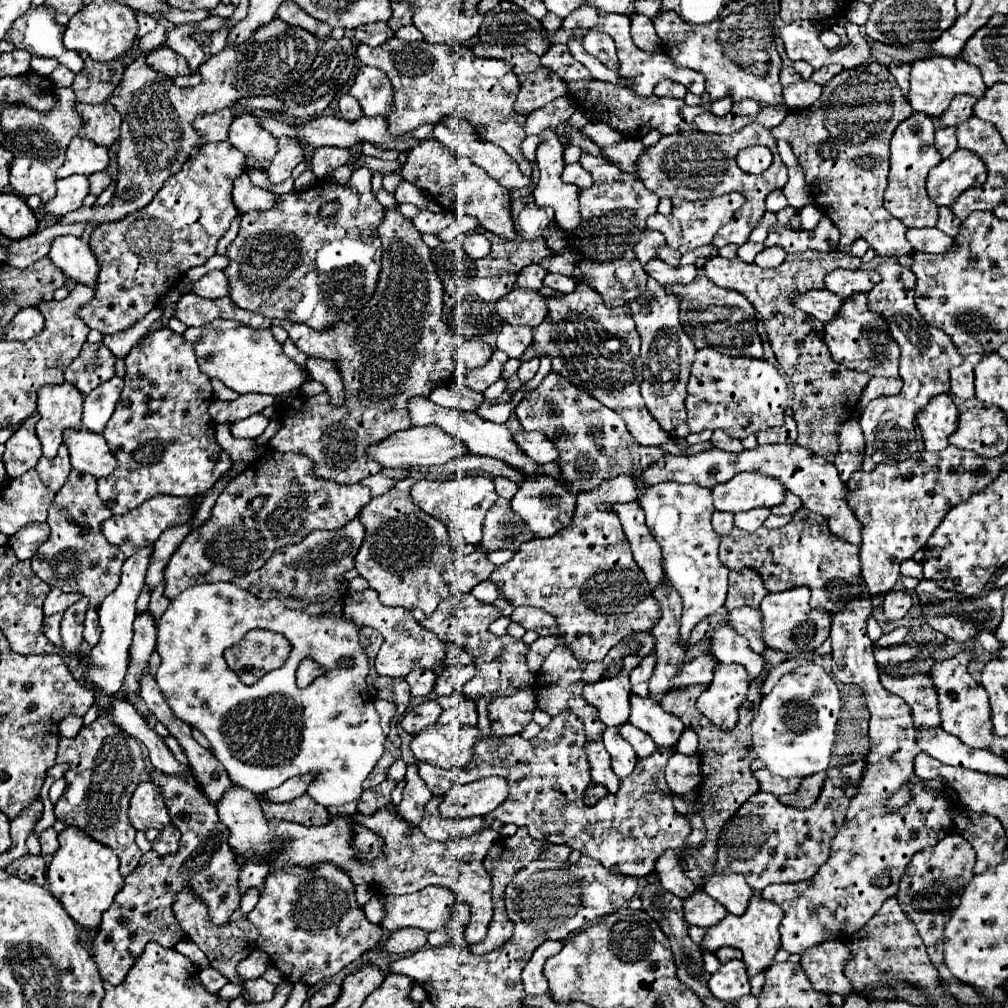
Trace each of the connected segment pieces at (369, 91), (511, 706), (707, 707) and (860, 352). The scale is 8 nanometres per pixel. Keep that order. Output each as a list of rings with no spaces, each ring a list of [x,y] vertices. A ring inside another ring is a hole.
[[[359,67],[349,93],[359,101],[367,117],[385,115],[387,119],[393,111],[393,87],[383,71],[375,67]]]
[[[515,693],[509,697],[495,695],[487,705],[493,737],[501,739],[507,735],[519,735],[523,727],[531,721],[533,709],[535,709],[533,693]]]
[[[715,665],[713,681],[705,693],[697,699],[697,709],[715,721],[723,729],[731,729],[737,721],[737,707],[747,697],[747,685],[751,677],[743,665]]]
[[[867,293],[853,295],[851,299],[843,301],[843,311],[831,319],[831,323],[825,323],[825,343],[831,351],[831,357],[859,373],[871,373],[871,371],[885,371],[891,373],[891,377],[899,377],[895,371],[897,359],[899,359],[899,345],[895,339],[891,339],[891,333],[887,331],[887,319],[881,315],[875,315],[871,307],[867,305]]]

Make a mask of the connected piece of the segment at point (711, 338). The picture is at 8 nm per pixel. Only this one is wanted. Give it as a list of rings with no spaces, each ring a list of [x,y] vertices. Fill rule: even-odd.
[[[699,259],[695,265],[699,269],[697,279],[689,285],[669,285],[667,291],[677,293],[681,297],[681,323],[687,335],[693,339],[697,349],[713,347],[723,355],[747,355],[755,359],[763,359],[763,345],[757,333],[757,317],[753,305],[737,291],[721,289],[711,283],[701,267],[707,259]]]

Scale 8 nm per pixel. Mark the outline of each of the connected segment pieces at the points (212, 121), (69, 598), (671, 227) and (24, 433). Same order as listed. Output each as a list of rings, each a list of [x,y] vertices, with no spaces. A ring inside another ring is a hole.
[[[223,109],[223,111],[213,113],[213,115],[197,117],[193,127],[205,137],[205,143],[209,143],[209,141],[225,141],[231,119],[233,119],[231,109]]]
[[[51,589],[49,595],[47,595],[47,599],[45,599],[45,615],[63,613],[69,605],[73,605],[79,599],[81,599],[79,593],[63,593],[59,589]]]
[[[659,213],[651,215],[651,217],[647,219],[647,229],[653,229],[653,231],[663,233],[665,239],[667,239],[667,245],[669,245],[671,249],[677,249],[679,243],[681,243],[679,221],[677,221],[673,215],[667,215],[667,217],[665,217],[665,215],[659,215]]]
[[[37,413],[27,417],[5,443],[3,463],[5,463],[9,477],[21,477],[25,471],[29,471],[37,465],[37,461],[41,457],[41,443],[35,435],[37,421],[39,421]]]

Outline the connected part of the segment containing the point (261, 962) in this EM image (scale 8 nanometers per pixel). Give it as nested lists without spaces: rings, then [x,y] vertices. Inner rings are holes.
[[[253,951],[247,959],[243,959],[239,965],[237,965],[237,973],[239,977],[243,977],[245,981],[247,979],[257,979],[265,973],[265,969],[269,967],[269,959],[267,955],[263,955],[263,951]]]

